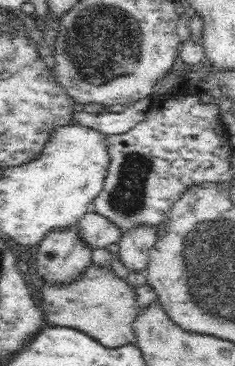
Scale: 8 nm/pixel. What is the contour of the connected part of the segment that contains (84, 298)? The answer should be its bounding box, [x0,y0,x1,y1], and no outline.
[41,262,142,348]

